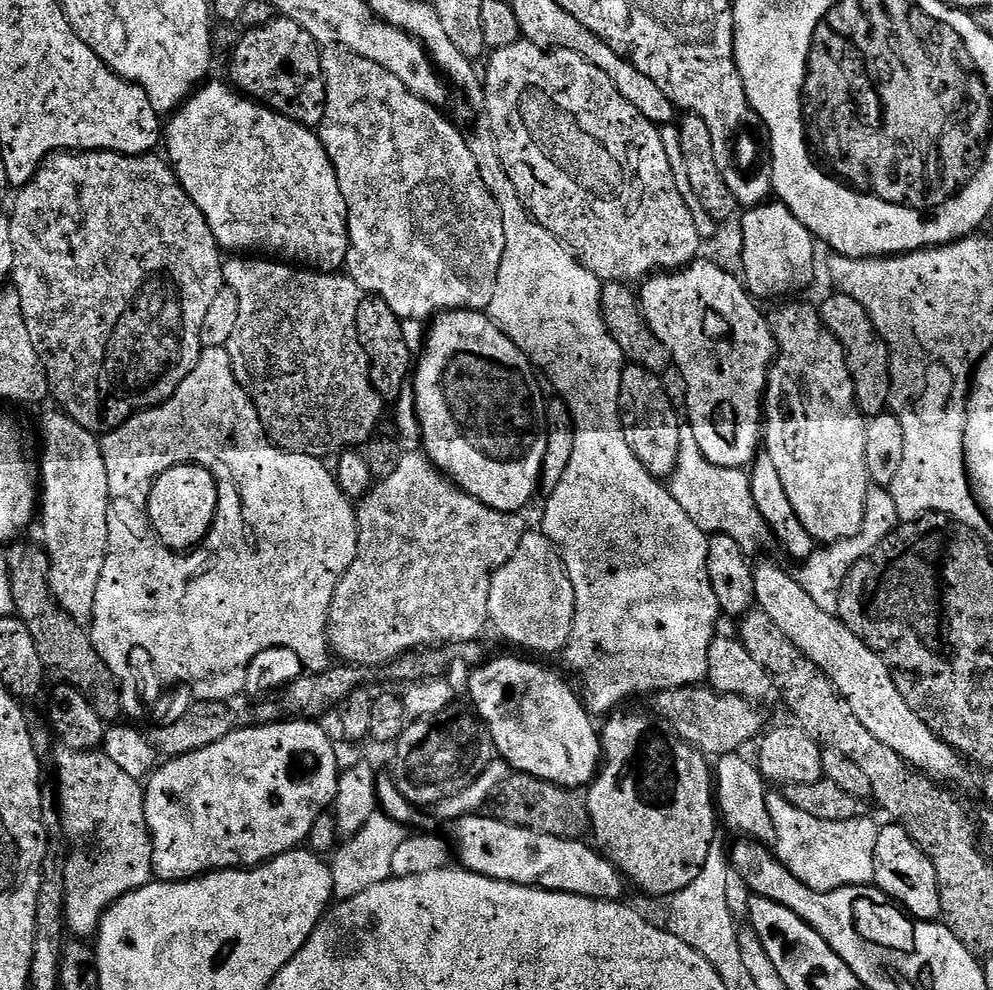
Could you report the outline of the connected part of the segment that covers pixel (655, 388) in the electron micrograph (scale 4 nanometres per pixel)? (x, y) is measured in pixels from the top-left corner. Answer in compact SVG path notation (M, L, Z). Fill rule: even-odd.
M637 364L624 366L621 370L619 412L626 446L634 458L638 458L638 462L642 462L642 466L652 476L668 478L676 468L680 452L682 420L680 416L676 417L672 400L664 393L660 379L657 373L647 372Z

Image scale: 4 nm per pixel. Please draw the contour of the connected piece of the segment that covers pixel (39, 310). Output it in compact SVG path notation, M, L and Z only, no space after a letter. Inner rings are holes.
M57 152L47 156L43 164L37 168L31 180L19 189L16 201L12 204L12 216L7 217L8 221L8 243L10 245L10 284L16 288L21 299L22 318L25 319L26 332L30 334L32 341L36 341L36 346L40 349L41 356L44 357L43 365L45 374L48 376L51 395L60 404L59 407L68 413L68 417L74 422L82 425L86 431L93 434L107 434L114 428L121 428L131 416L138 412L146 412L150 408L159 408L164 401L170 399L178 390L178 386L194 370L194 366L200 360L202 343L200 344L200 331L204 328L204 323L208 320L208 311L212 308L212 303L216 300L220 288L225 287L224 269L222 267L222 249L219 244L215 244L212 250L206 252L168 252L170 244L164 244L164 171L170 167L167 159L156 157L156 154L145 154L143 156L124 156L121 152Z

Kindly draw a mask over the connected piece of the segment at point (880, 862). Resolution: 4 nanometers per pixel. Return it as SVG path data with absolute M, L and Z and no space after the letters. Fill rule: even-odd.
M888 822L885 828L883 825L877 831L872 876L875 886L885 893L889 901L903 906L909 917L935 921L940 916L940 889L936 883L936 870L924 851L908 836L908 832L895 822Z

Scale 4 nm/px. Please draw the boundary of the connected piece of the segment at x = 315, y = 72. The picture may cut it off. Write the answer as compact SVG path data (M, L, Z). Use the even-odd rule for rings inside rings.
M275 18L269 24L248 32L236 44L232 52L232 80L241 93L261 103L273 112L280 113L287 120L302 124L305 128L315 129L324 117L324 75L320 69L322 48L312 40L306 30L294 22L283 18Z

